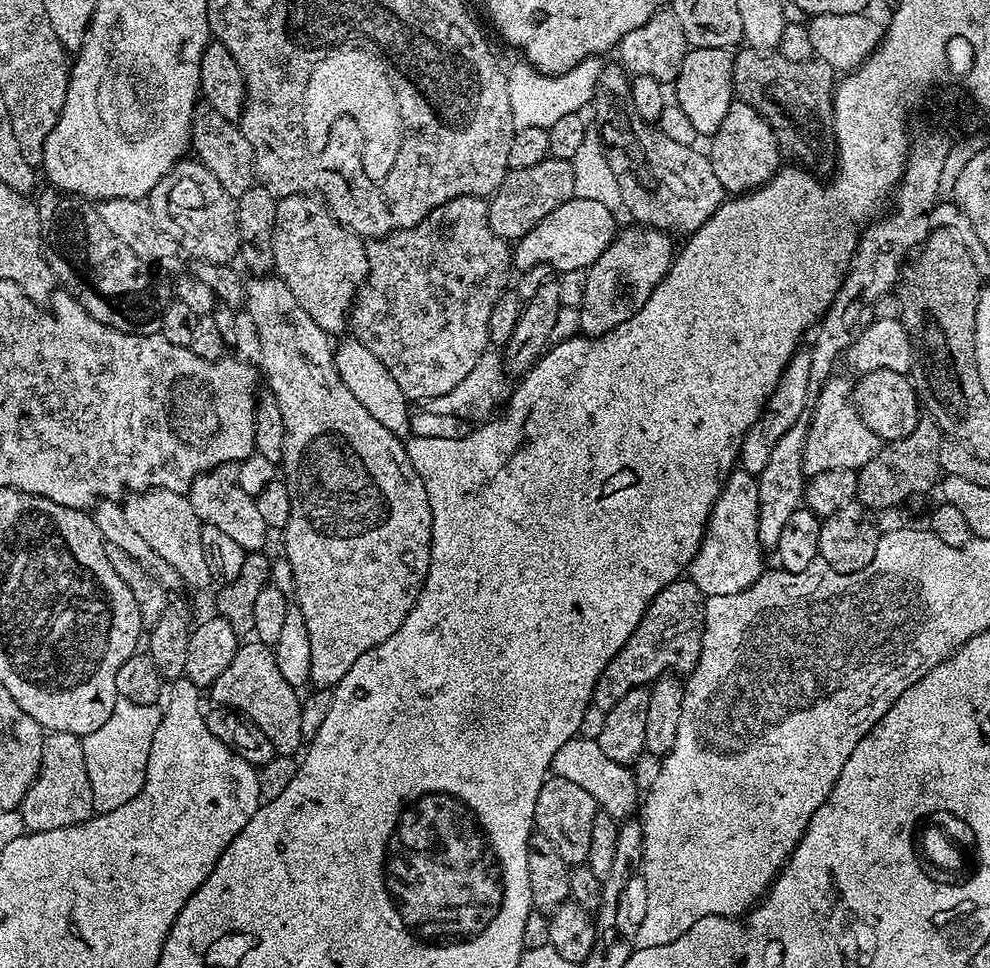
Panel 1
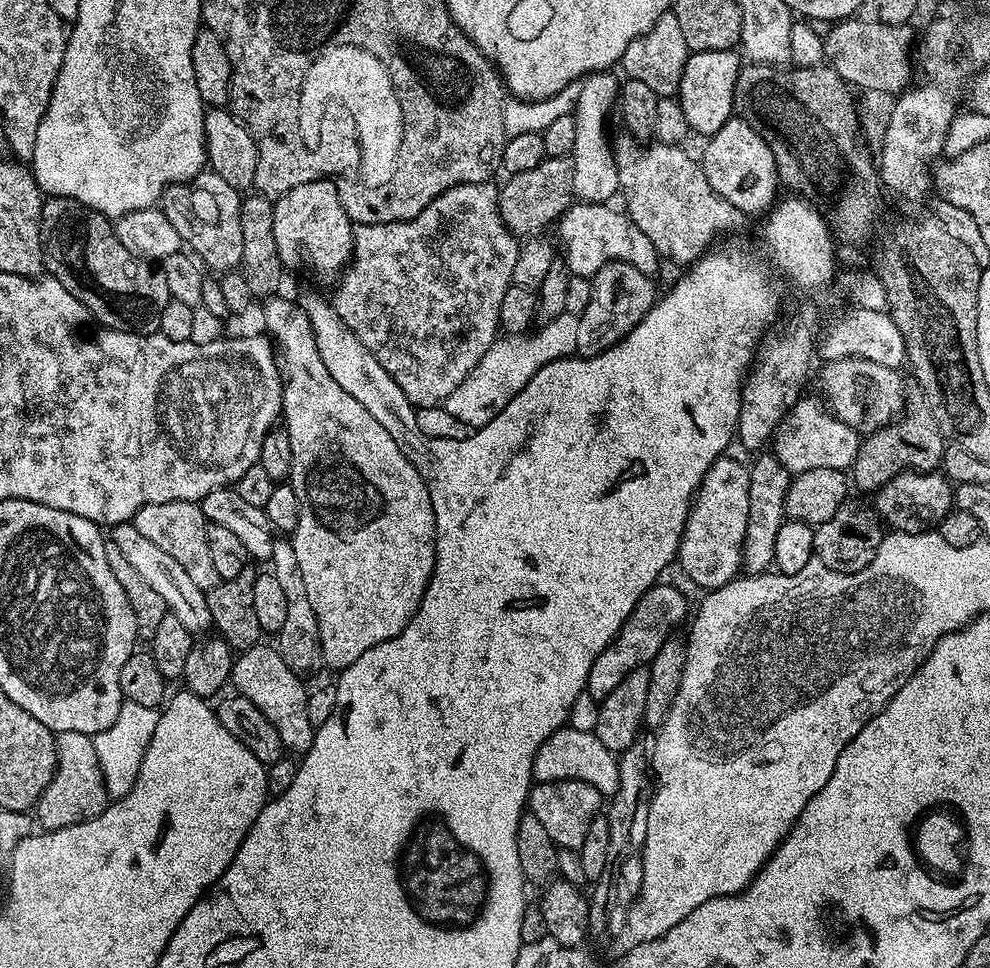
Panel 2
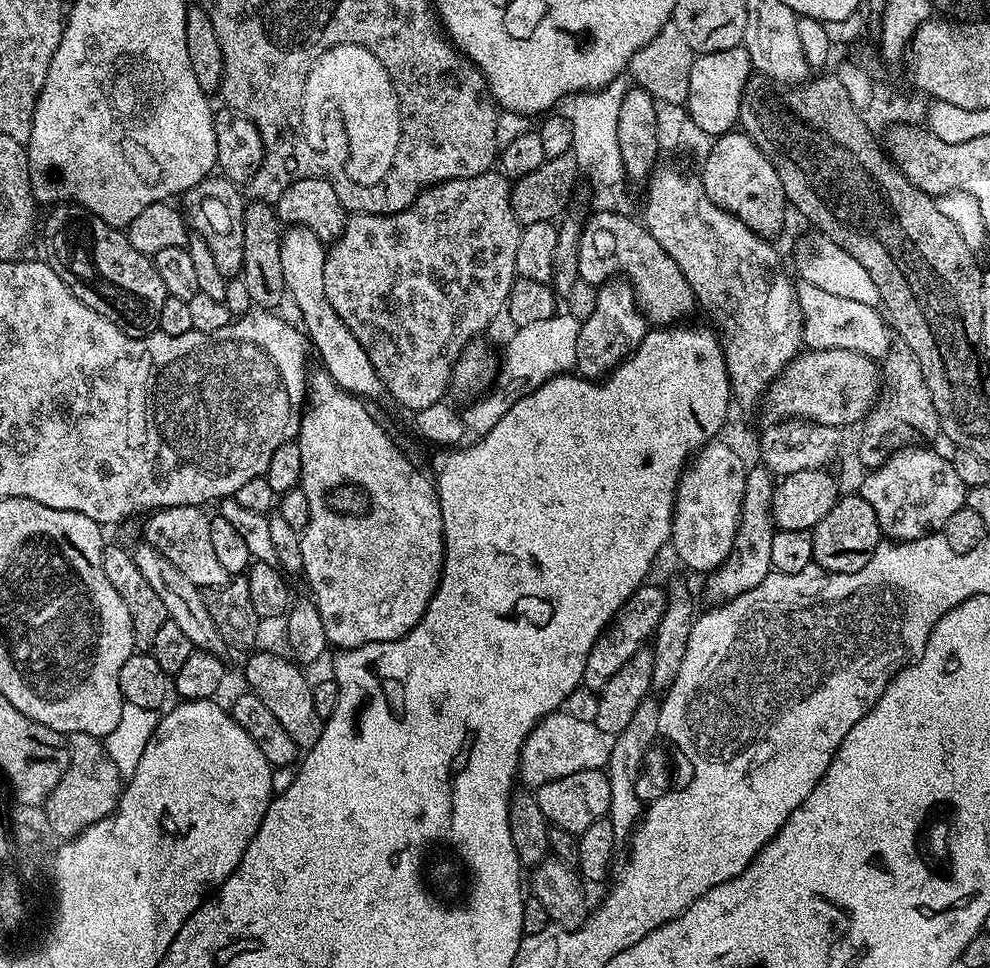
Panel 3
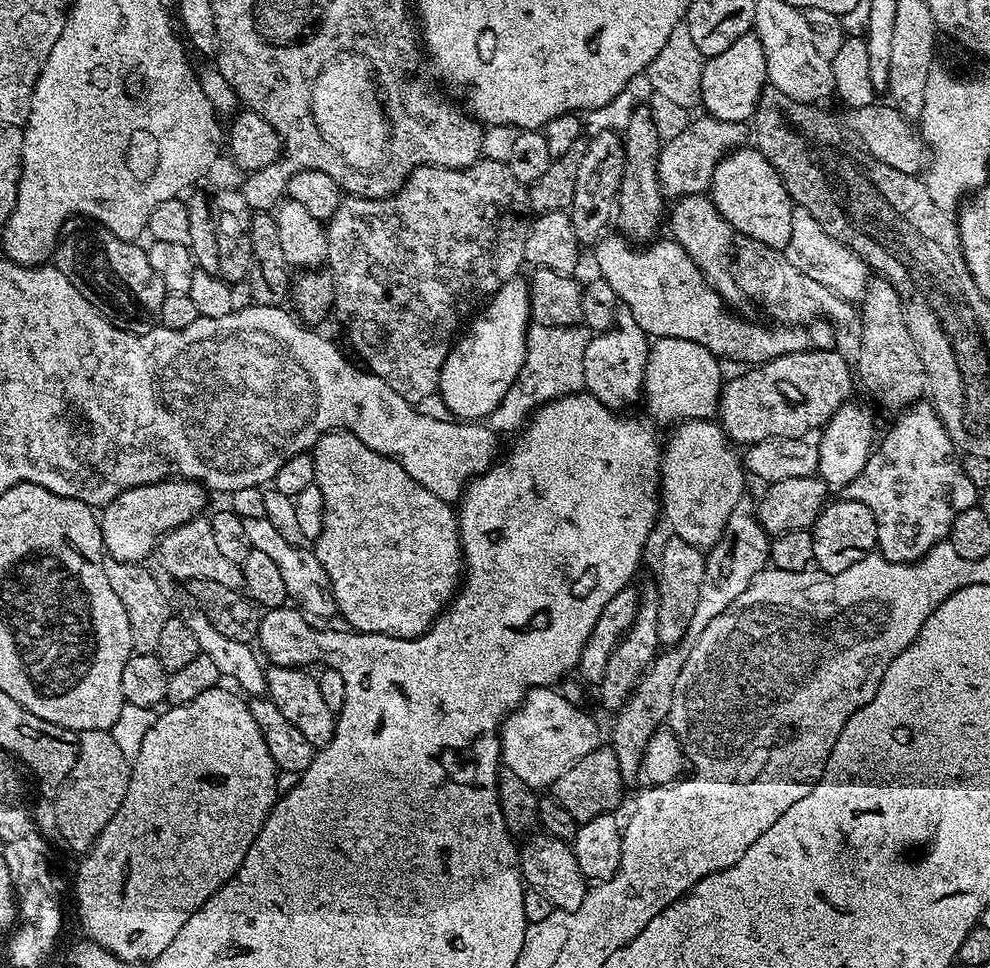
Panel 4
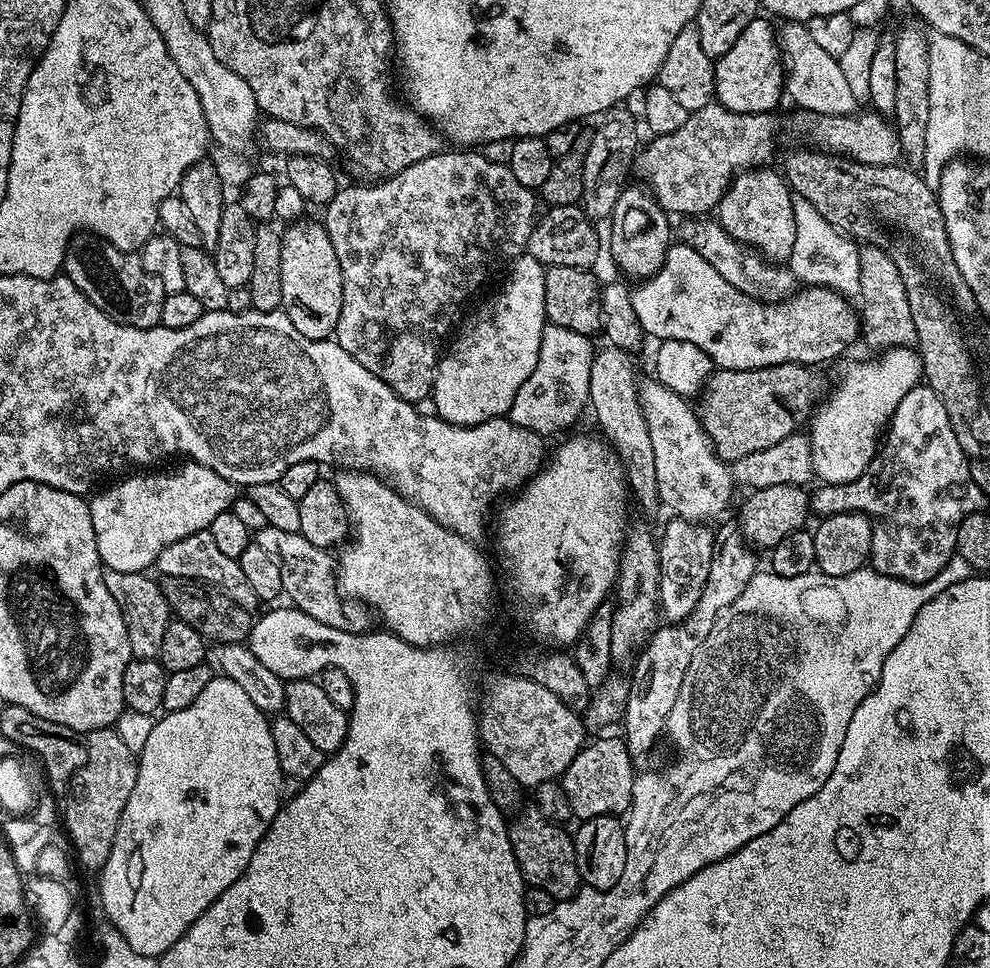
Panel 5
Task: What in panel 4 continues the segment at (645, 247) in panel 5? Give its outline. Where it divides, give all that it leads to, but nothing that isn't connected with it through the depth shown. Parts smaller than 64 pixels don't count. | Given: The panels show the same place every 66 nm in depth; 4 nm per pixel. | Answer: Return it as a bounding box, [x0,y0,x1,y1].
[614,106,666,246]

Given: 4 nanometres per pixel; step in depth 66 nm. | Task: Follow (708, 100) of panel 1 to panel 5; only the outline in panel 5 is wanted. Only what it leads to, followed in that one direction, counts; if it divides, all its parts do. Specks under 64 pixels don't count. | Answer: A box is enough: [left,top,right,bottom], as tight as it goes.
[714,18,786,112]

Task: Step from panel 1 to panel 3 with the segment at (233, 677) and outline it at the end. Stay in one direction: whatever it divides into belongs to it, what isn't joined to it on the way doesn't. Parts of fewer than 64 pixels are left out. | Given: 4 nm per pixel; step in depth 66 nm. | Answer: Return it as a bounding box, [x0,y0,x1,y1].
[244,650,324,750]

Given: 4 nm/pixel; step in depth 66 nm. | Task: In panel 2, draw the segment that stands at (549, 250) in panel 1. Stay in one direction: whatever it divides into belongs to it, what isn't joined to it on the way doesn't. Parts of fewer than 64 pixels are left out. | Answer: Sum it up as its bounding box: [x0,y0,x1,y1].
[558,202,658,276]

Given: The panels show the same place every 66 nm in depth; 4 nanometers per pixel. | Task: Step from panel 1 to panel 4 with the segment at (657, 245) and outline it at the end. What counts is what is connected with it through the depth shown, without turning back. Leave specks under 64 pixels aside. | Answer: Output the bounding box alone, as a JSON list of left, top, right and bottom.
[582,310,649,410]

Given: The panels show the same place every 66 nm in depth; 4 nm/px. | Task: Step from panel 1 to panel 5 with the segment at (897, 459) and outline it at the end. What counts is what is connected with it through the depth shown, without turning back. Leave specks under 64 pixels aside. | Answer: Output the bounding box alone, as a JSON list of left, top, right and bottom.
[858,243,916,349]

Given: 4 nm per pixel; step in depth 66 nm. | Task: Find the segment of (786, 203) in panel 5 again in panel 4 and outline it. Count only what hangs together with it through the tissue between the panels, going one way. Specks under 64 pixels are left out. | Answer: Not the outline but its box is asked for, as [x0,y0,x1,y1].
[710,146,793,249]

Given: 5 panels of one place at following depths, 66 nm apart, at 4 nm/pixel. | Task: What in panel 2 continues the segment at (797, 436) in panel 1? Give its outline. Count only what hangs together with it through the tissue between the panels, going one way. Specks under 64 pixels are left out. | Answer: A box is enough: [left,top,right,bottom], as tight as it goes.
[742,450,793,574]

